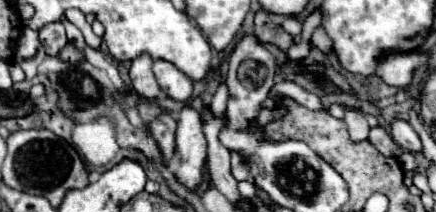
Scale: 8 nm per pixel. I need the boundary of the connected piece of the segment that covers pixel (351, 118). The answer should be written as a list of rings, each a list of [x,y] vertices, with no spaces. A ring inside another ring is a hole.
[[[346,109],[344,121],[346,121],[346,125],[348,125],[348,133],[350,133],[350,139],[352,139],[354,143],[360,143],[360,141],[366,141],[366,139],[368,139],[370,127],[368,127],[366,117],[364,117],[360,111]]]

